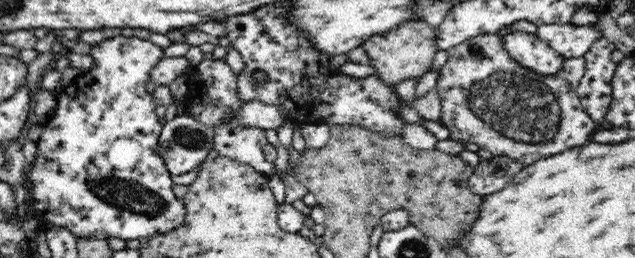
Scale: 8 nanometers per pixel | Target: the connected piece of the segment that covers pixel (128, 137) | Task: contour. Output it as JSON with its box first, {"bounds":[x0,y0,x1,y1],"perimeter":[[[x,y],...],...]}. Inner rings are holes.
{"bounds":[26,35,187,241],"perimeter":[[[120,35],[114,38],[105,38],[102,42],[92,45],[89,55],[92,57],[92,68],[80,73],[71,85],[57,89],[57,108],[43,126],[44,132],[38,140],[38,158],[34,162],[32,174],[26,178],[26,183],[34,187],[33,207],[35,216],[40,218],[42,225],[51,222],[56,226],[63,226],[72,232],[77,239],[108,240],[109,238],[120,238],[123,241],[138,241],[176,230],[181,224],[184,224],[187,210],[183,199],[178,199],[174,195],[174,183],[171,180],[170,172],[164,159],[157,152],[163,126],[160,124],[160,118],[156,116],[157,106],[152,99],[152,94],[145,87],[149,80],[149,70],[152,70],[152,66],[156,66],[165,57],[164,50],[148,39],[141,39],[134,35],[131,37]]]}

